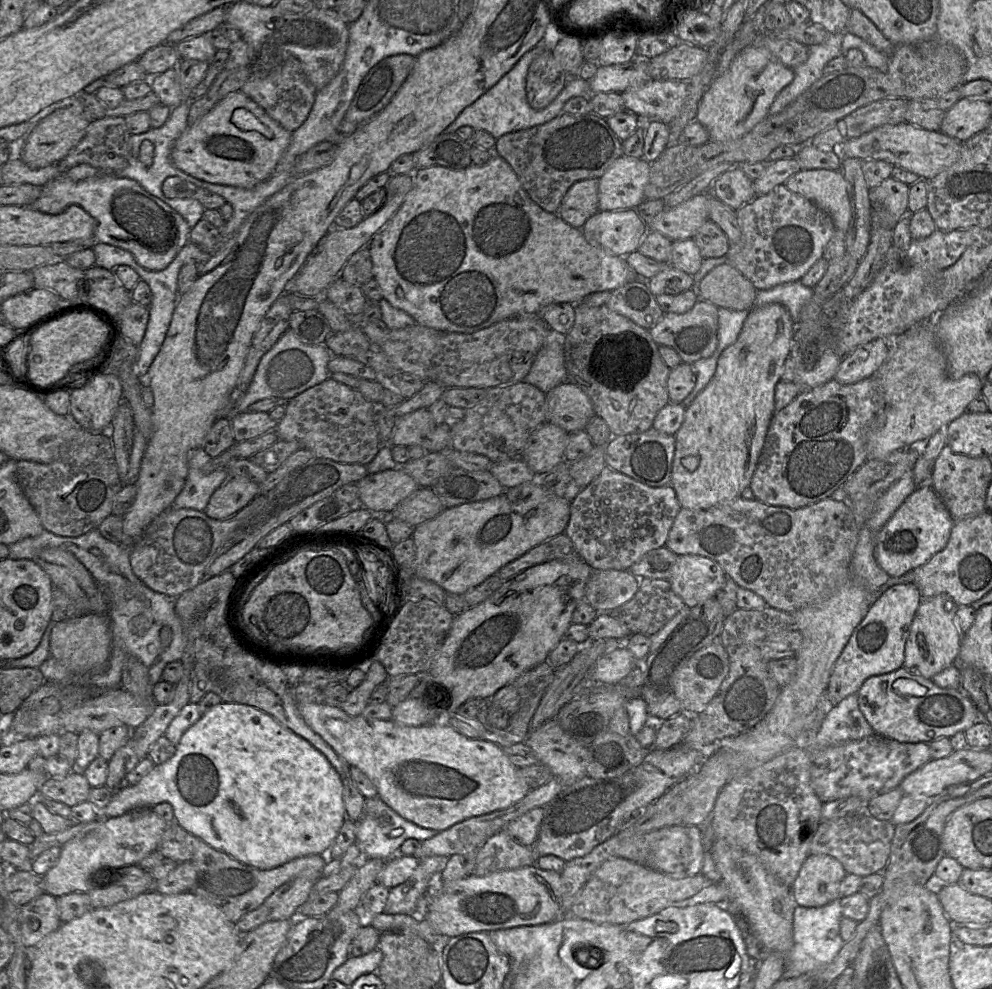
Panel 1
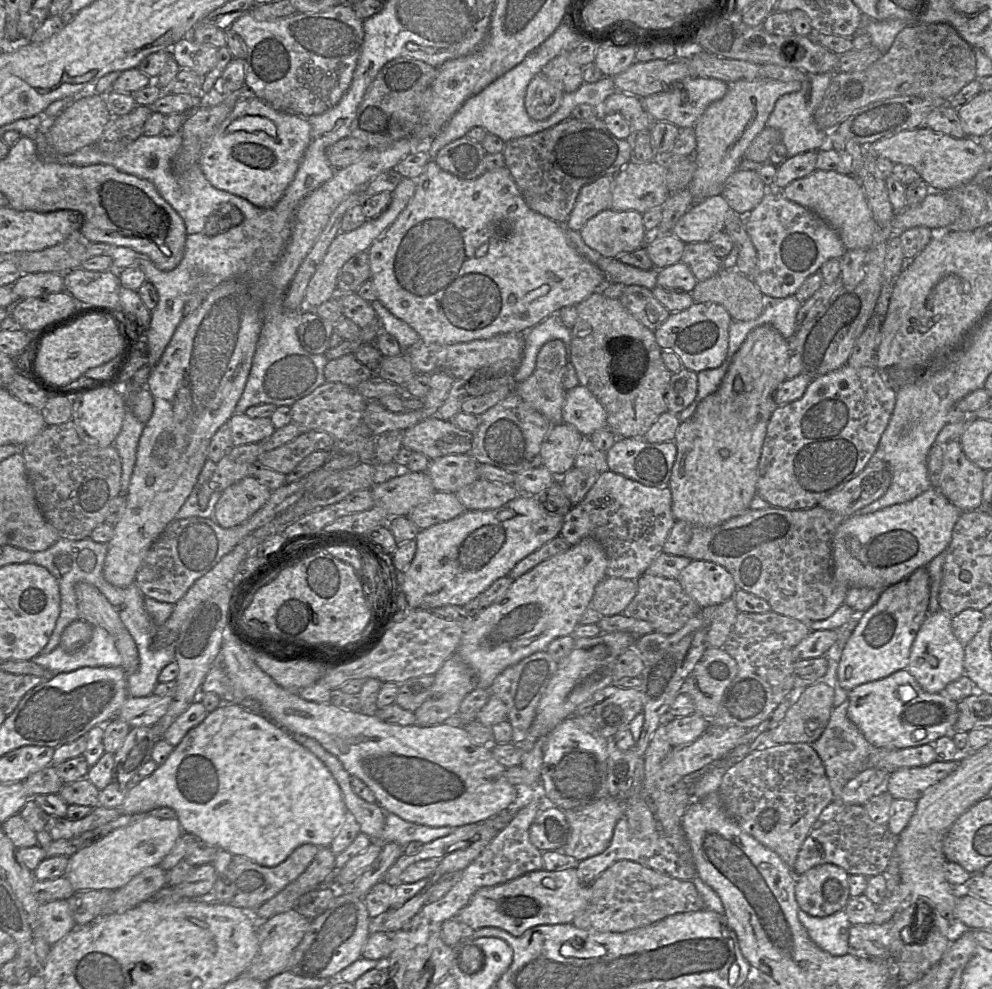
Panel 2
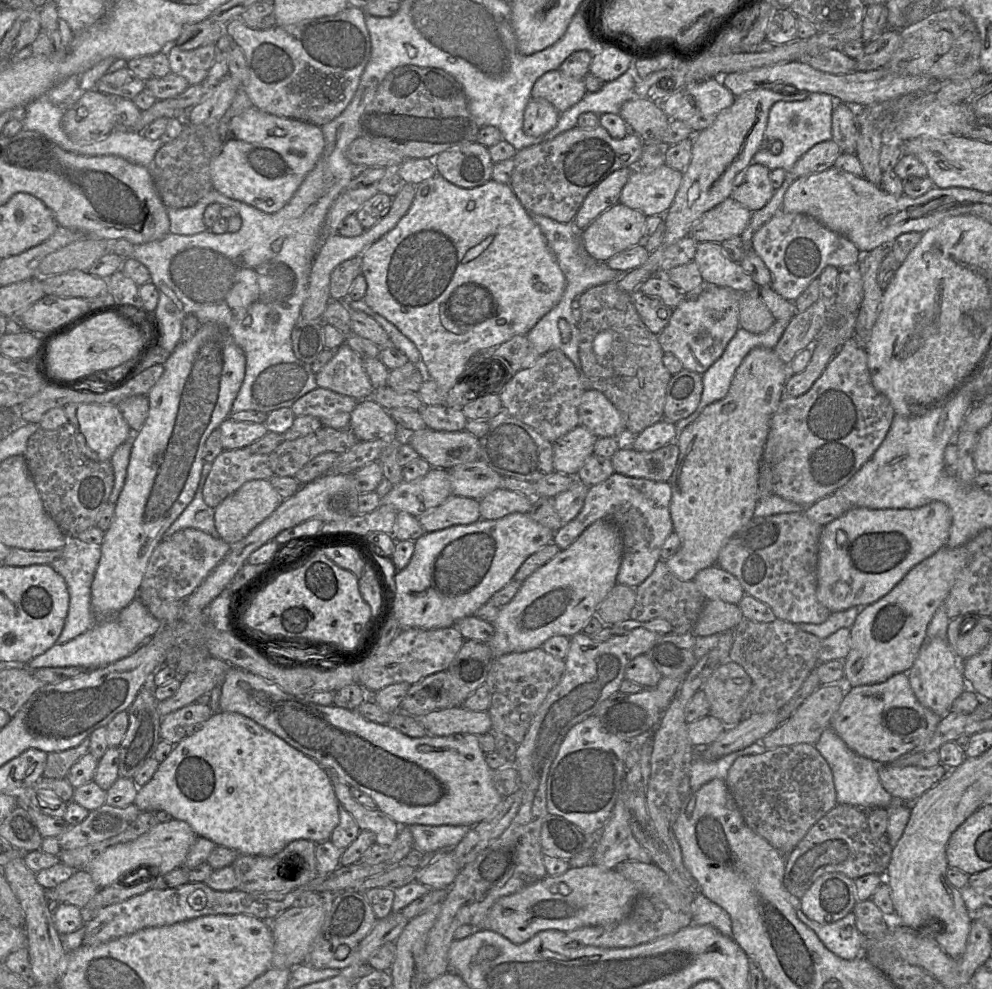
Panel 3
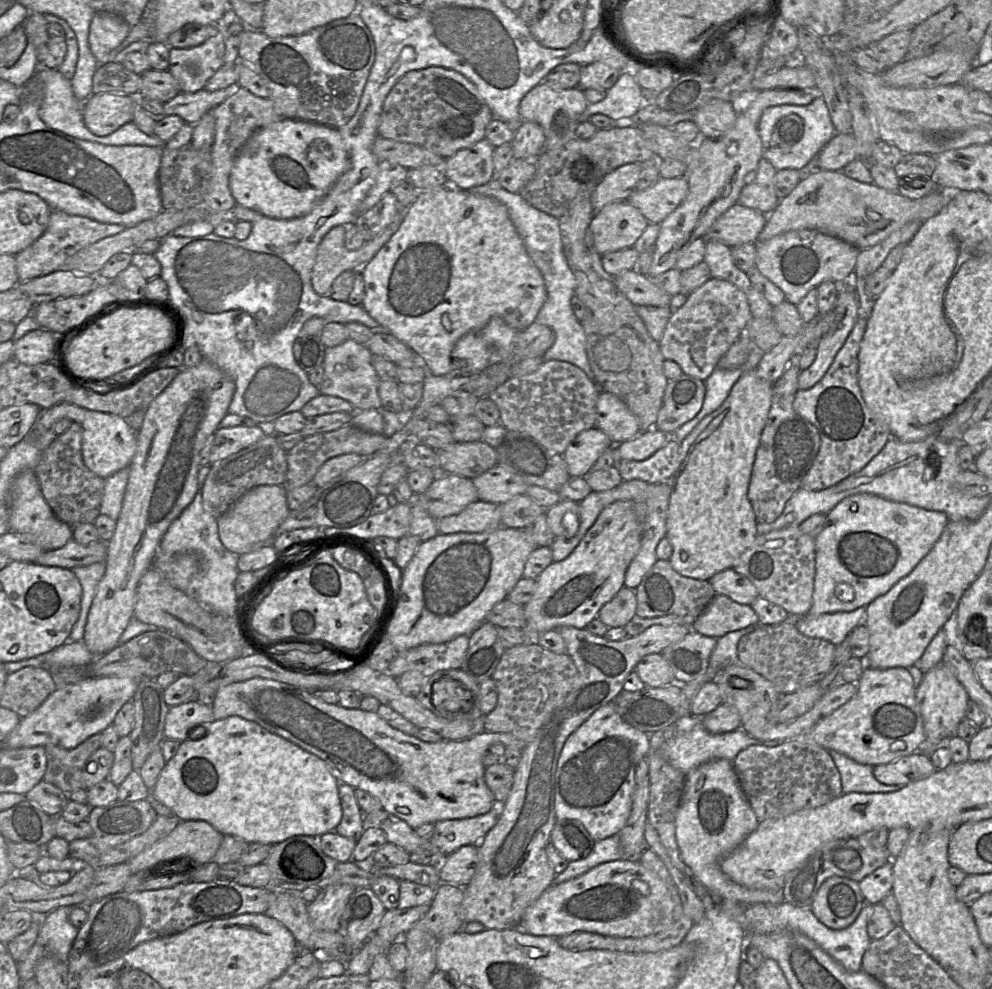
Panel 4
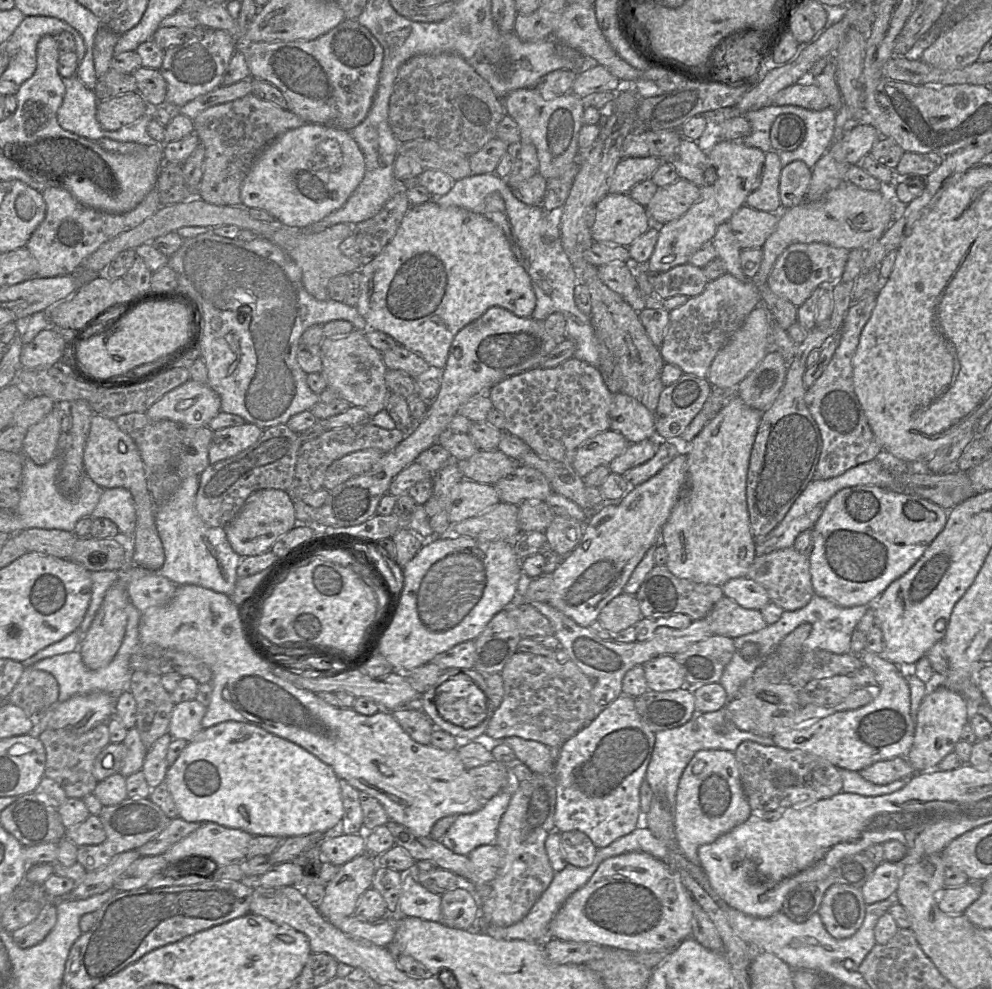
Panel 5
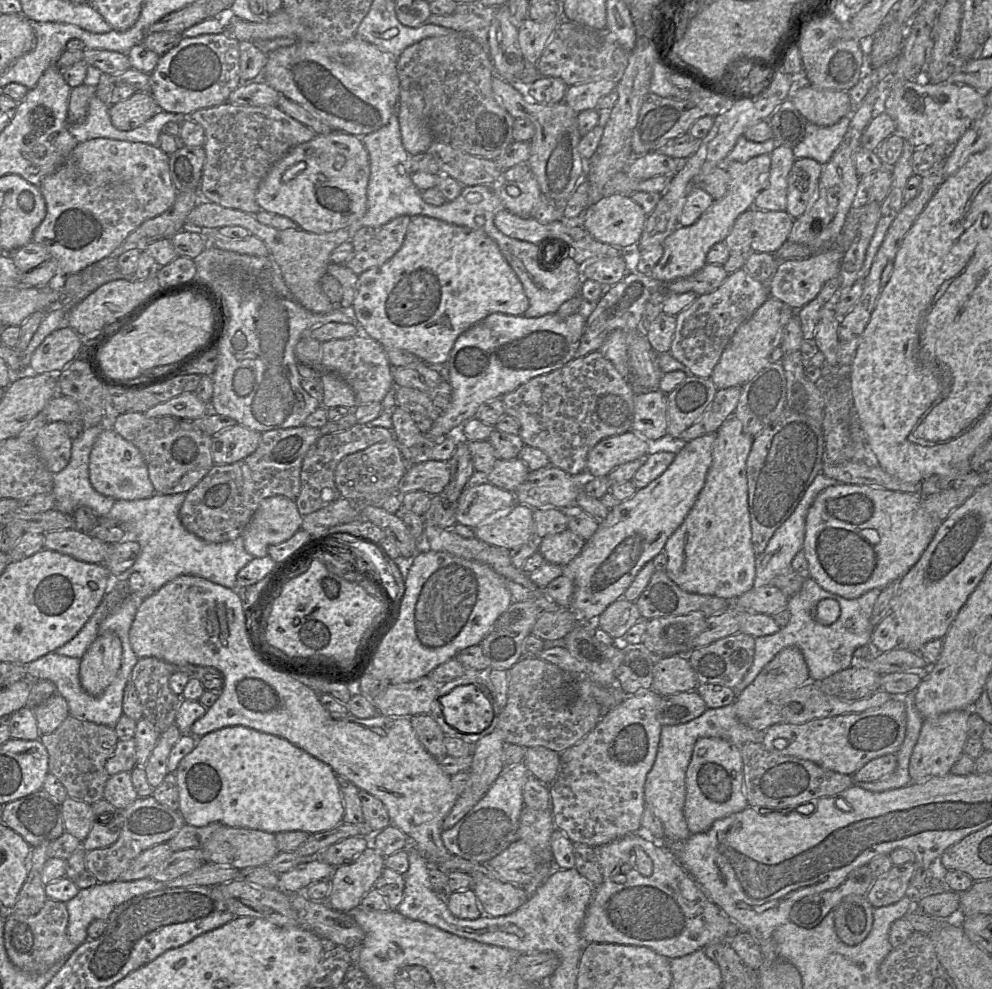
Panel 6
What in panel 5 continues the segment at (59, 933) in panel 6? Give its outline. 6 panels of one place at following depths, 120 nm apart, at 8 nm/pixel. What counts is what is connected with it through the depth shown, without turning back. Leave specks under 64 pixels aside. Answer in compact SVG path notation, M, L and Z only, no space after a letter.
M47 903L32 922L11 932L12 939L20 948L32 947L48 935L56 921L56 904Z

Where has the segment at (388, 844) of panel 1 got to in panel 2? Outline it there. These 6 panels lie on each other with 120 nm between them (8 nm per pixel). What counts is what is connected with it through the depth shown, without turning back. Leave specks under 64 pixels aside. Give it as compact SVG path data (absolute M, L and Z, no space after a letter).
M386 813L381 843L395 842L405 846L412 841L429 843L440 837L451 834L457 827L430 827L406 821L393 813Z

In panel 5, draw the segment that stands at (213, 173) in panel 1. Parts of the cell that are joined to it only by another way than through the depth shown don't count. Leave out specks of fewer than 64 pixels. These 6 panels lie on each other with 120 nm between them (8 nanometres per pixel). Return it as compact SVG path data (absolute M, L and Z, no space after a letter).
M305 122L263 149L241 185L241 202L246 208L265 210L286 226L304 229L342 207L362 181L364 172L363 153L347 130Z

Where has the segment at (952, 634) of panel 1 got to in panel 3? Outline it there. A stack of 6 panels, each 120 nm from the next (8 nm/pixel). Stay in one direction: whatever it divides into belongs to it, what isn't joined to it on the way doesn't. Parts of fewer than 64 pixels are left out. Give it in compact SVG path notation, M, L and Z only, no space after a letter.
M939 637L924 641L907 675L913 693L920 704L942 718L951 711L954 700L968 687L962 674L962 661L947 640Z

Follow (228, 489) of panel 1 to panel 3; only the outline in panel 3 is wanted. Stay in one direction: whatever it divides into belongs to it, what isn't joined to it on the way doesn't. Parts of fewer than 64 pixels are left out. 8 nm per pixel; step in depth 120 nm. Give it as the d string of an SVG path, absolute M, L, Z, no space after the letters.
M255 479L244 483L215 508L214 523L218 537L230 545L236 544L265 520L282 501L269 480Z

